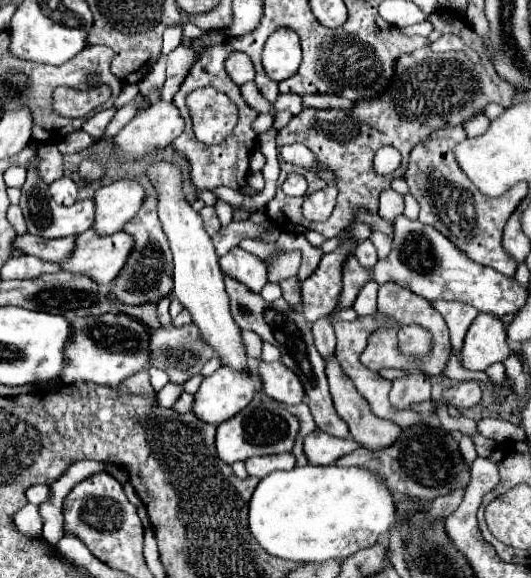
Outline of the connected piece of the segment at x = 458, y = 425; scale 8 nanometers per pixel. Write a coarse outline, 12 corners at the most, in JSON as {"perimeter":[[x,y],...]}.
{"perimeter":[[444,405],[436,409],[442,427],[478,435],[474,419],[450,417]]}

